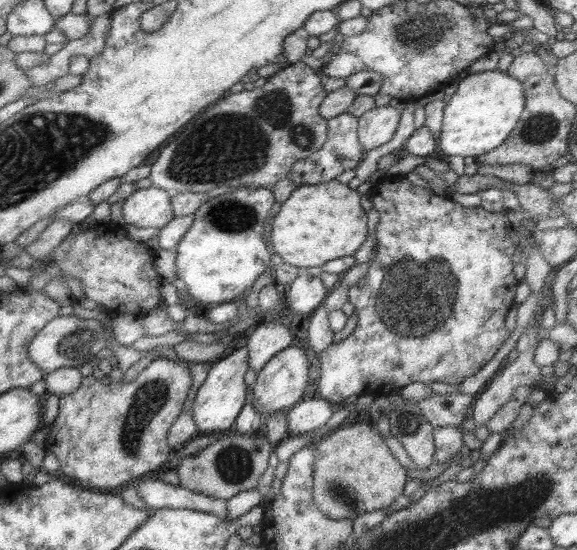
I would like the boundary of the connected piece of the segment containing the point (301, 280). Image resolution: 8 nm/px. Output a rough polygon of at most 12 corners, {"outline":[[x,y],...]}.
{"outline":[[299,271],[284,304],[308,317],[329,290],[319,276]]}

